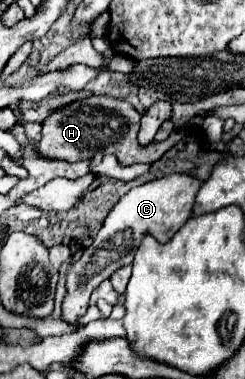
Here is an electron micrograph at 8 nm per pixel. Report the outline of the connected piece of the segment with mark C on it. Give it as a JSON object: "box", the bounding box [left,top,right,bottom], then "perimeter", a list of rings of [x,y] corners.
{"box":[61,174,203,322],"perimeter":[[[171,174],[143,186],[129,190],[109,212],[93,244],[83,250],[83,256],[71,266],[67,274],[67,294],[61,302],[61,318],[65,322],[77,322],[89,308],[91,292],[111,274],[133,262],[133,254],[139,248],[145,234],[155,236],[159,242],[169,242],[173,234],[189,220],[197,190],[203,182],[189,174]]]}

